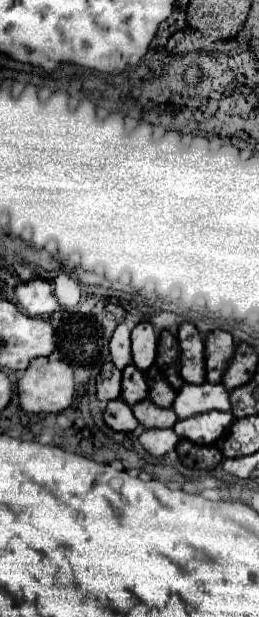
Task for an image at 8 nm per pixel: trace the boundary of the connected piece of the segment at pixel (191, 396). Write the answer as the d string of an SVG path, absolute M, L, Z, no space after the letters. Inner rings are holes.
M208 381L202 385L184 383L172 403L172 409L178 415L178 419L188 419L192 415L208 413L214 409L230 411L230 399L228 399L228 391L222 383L218 383L218 385L212 385Z

